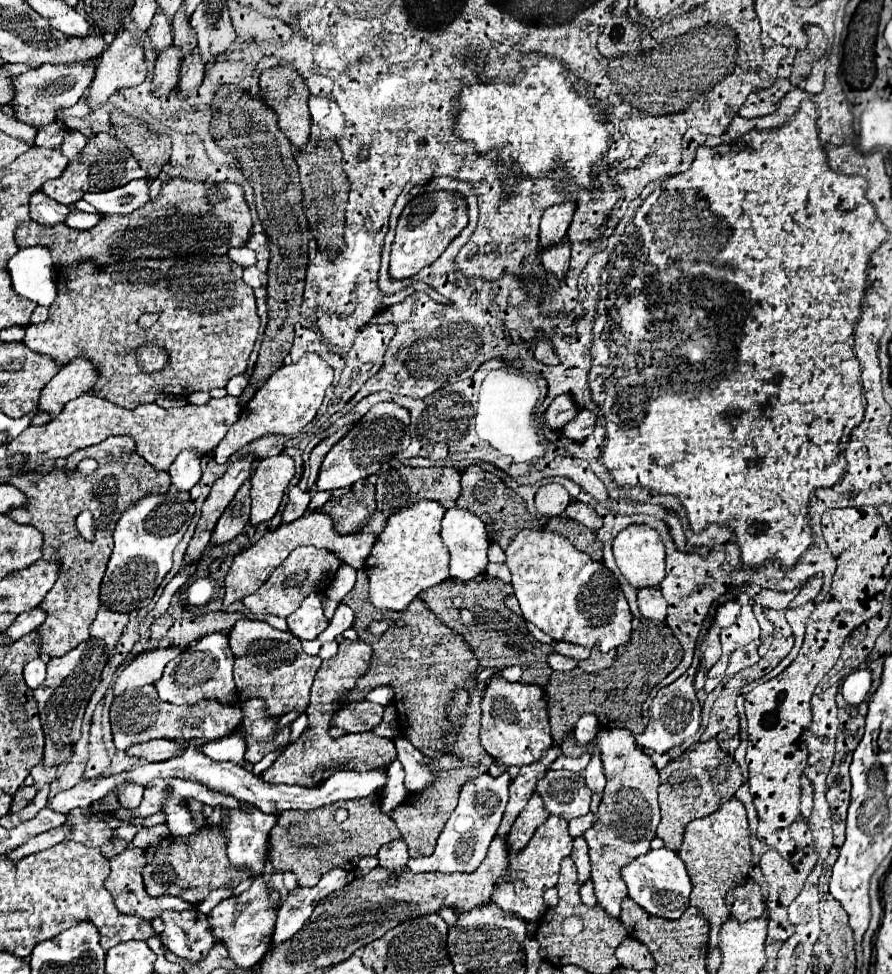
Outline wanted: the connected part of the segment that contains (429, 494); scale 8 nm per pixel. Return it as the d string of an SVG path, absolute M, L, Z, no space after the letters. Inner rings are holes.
M399 467L387 475L381 475L377 479L377 493L375 493L375 501L377 501L377 509L371 517L371 521L361 529L363 533L373 533L373 535L381 535L385 529L385 523L391 515L399 513L405 507L411 507L413 503L421 501L421 499L429 499L429 501L439 501L439 505L443 505L445 509L451 509L461 493L461 485L459 485L461 473L453 467L429 467L429 469L413 469L413 467Z

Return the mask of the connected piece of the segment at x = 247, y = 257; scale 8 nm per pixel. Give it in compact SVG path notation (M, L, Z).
M239 247L239 249L229 249L227 251L227 257L235 263L239 263L241 267L249 267L249 265L255 265L255 251L247 249L247 247Z

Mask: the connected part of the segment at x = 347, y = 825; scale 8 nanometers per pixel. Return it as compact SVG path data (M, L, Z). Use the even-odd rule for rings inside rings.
M361 797L359 801L339 801L313 811L283 811L269 833L267 861L275 871L295 873L299 887L313 887L331 867L353 871L361 857L375 855L379 847L397 839L401 839L401 835L389 815L381 813L379 797ZM341 807L349 811L349 817L337 823L335 811Z

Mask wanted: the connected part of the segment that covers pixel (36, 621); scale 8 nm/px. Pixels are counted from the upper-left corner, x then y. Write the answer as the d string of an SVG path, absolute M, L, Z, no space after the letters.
M31 609L31 611L27 611L27 613L23 613L23 615L17 615L17 619L15 619L1 635L17 641L17 639L21 639L23 635L35 631L35 629L43 623L43 619L45 619L45 613L43 613L41 609Z

